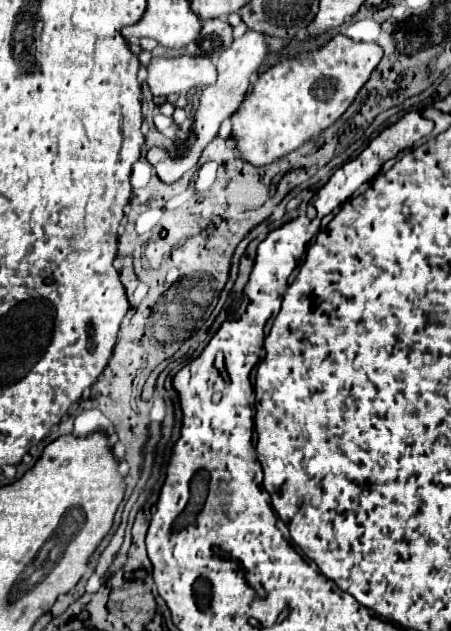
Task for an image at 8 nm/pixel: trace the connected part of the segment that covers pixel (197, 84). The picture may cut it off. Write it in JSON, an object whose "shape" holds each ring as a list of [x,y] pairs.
{"shape":[[[140,52],[140,64],[150,64],[148,70],[148,86],[154,96],[170,96],[170,94],[186,94],[190,90],[208,88],[214,84],[218,72],[210,58],[206,56],[178,56],[178,58],[152,58],[150,52]]]}

